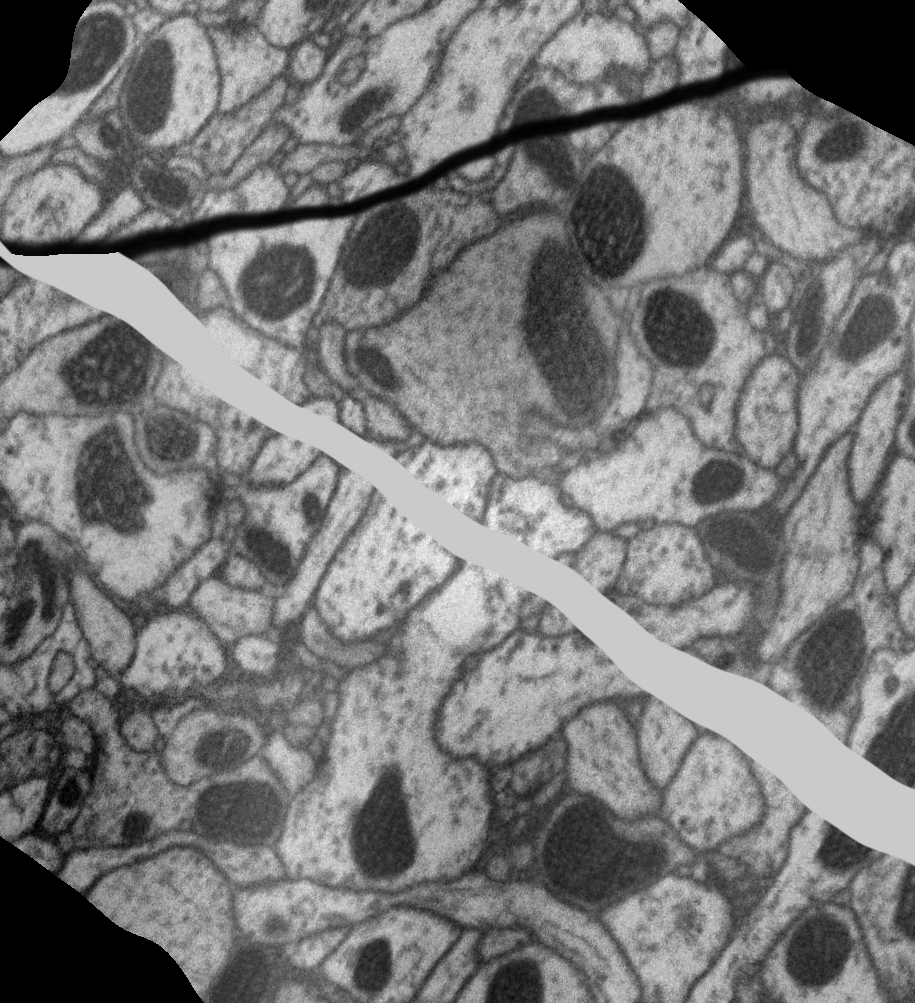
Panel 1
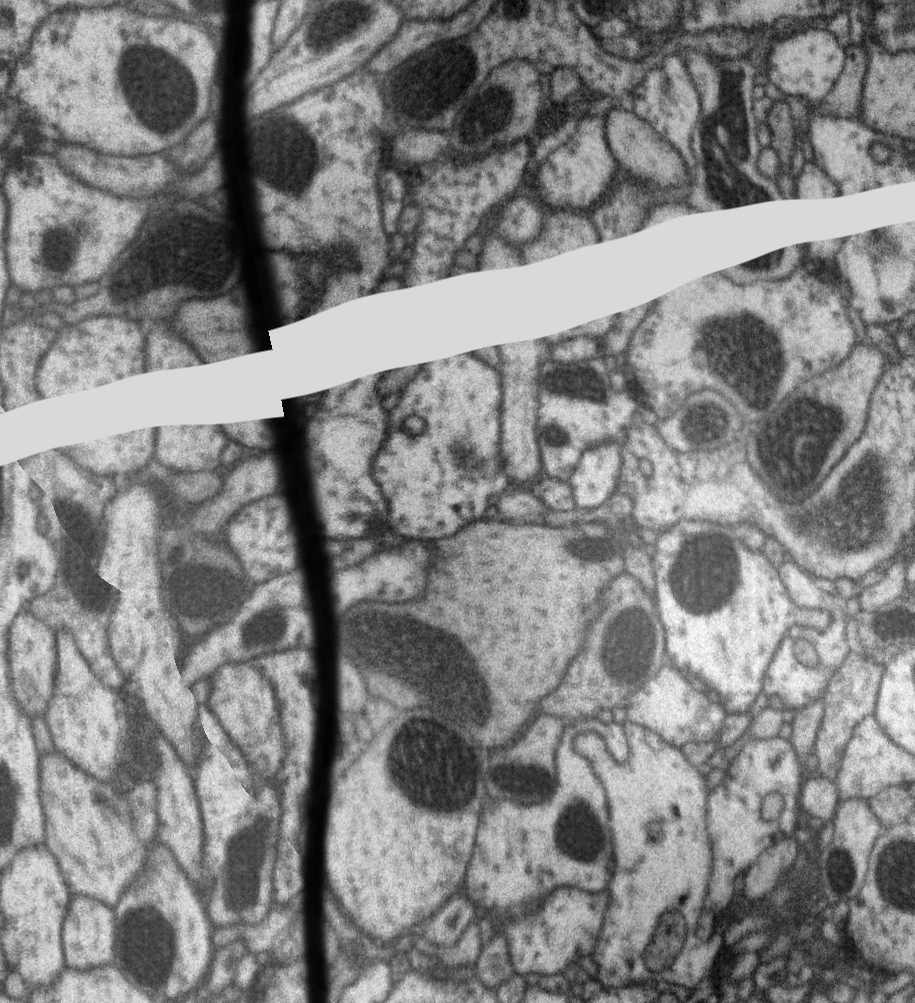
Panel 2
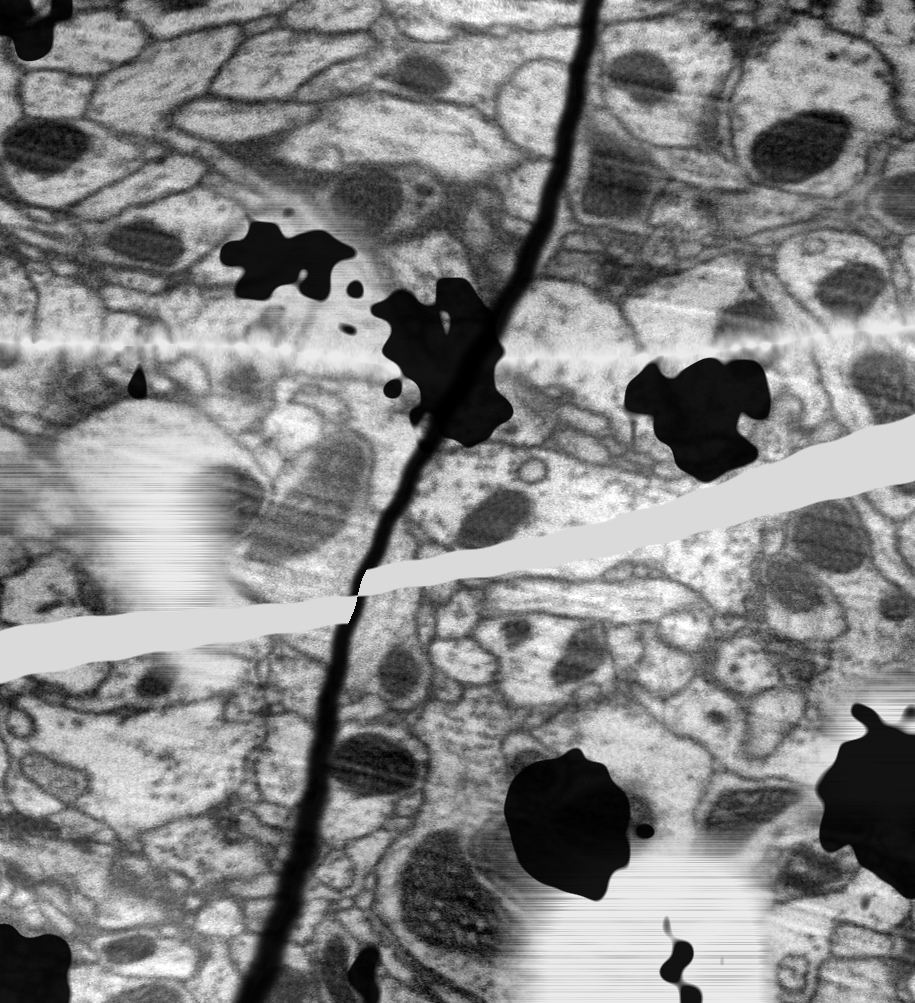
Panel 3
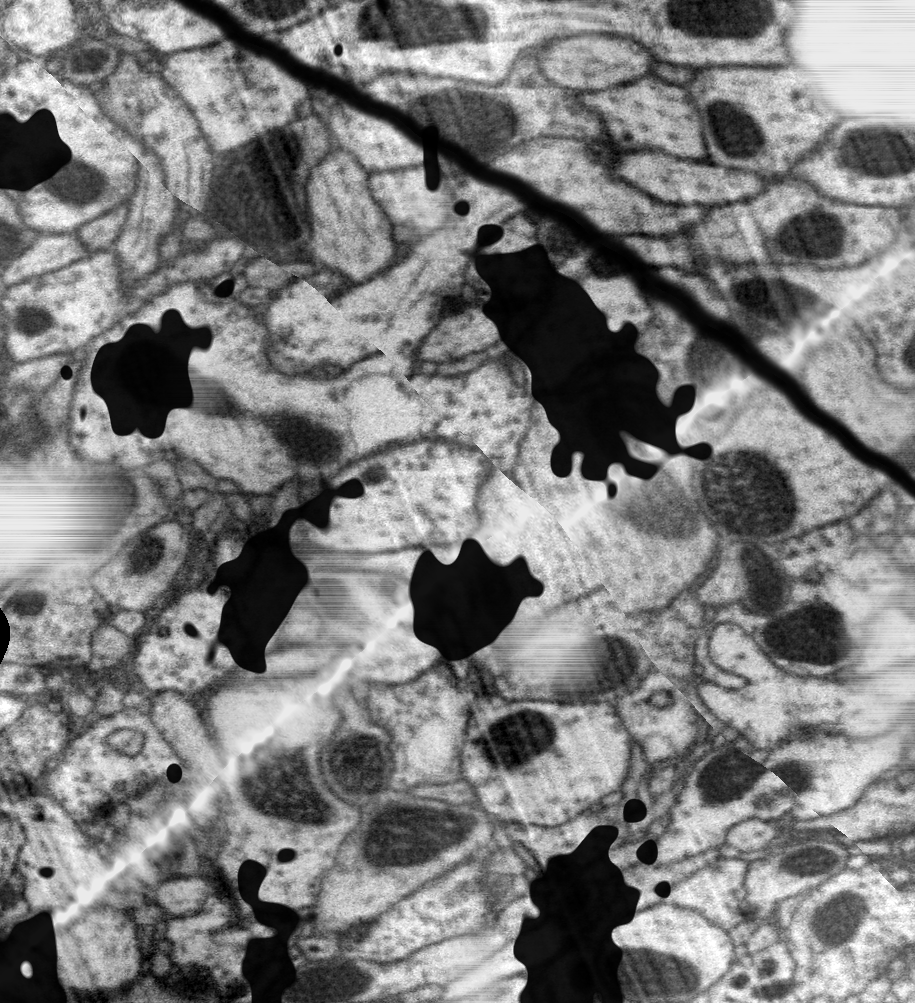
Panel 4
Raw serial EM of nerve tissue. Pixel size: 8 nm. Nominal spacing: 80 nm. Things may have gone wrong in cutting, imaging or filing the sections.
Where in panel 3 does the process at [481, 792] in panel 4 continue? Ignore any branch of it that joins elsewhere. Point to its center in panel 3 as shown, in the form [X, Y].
[336, 781]

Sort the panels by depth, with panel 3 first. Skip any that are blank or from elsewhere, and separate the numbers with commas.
3, 2, 1, 4

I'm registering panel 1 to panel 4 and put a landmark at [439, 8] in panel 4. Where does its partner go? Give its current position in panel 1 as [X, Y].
[914, 737]

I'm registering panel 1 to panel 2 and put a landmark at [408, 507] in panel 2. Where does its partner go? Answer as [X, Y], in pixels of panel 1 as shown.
[476, 485]

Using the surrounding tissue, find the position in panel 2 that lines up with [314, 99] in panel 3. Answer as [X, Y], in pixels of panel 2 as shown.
[118, 670]

